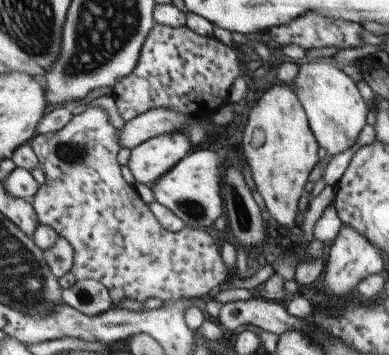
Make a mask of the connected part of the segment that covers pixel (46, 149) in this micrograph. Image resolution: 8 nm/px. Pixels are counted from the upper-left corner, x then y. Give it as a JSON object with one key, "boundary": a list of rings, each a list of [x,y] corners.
{"boundary":[[[88,108],[75,115],[69,124],[52,133],[36,134],[29,142],[46,172],[47,182],[39,187],[32,202],[40,224],[49,225],[58,235],[69,240],[75,249],[72,271],[78,280],[101,281],[111,293],[115,306],[123,301],[151,299],[175,300],[211,297],[219,287],[230,279],[227,265],[221,261],[221,249],[213,236],[197,227],[185,227],[179,232],[163,228],[161,222],[143,202],[133,184],[123,178],[117,154],[122,148],[118,129],[111,124],[102,108]]]}

